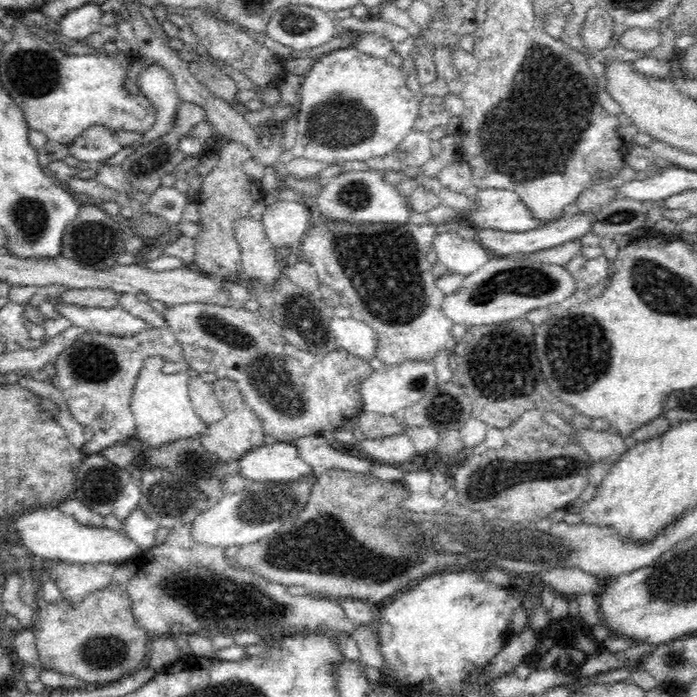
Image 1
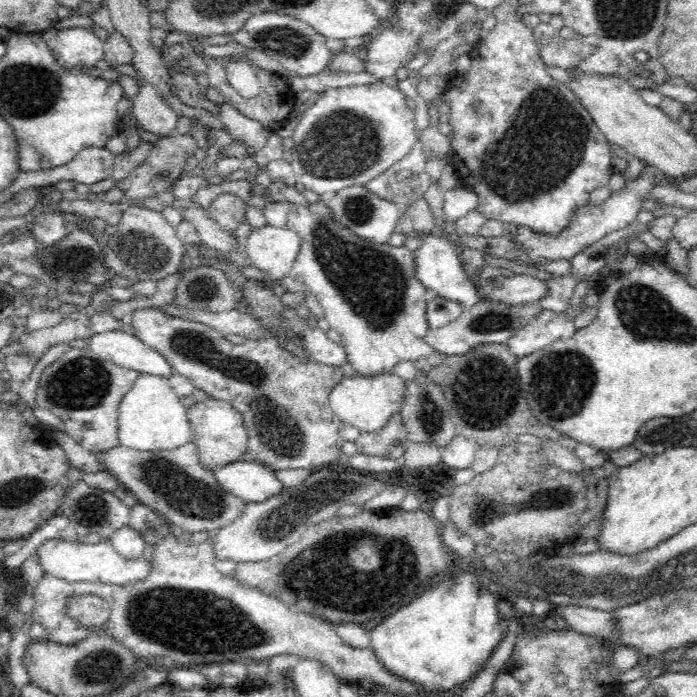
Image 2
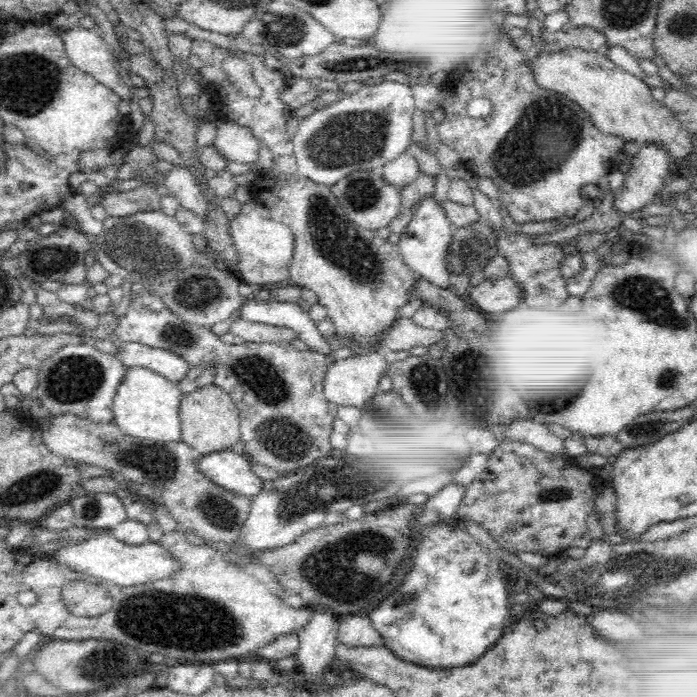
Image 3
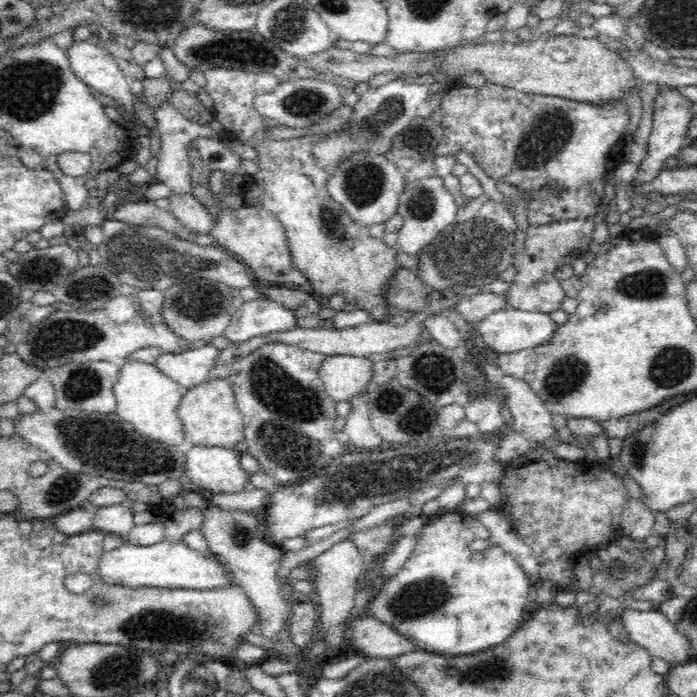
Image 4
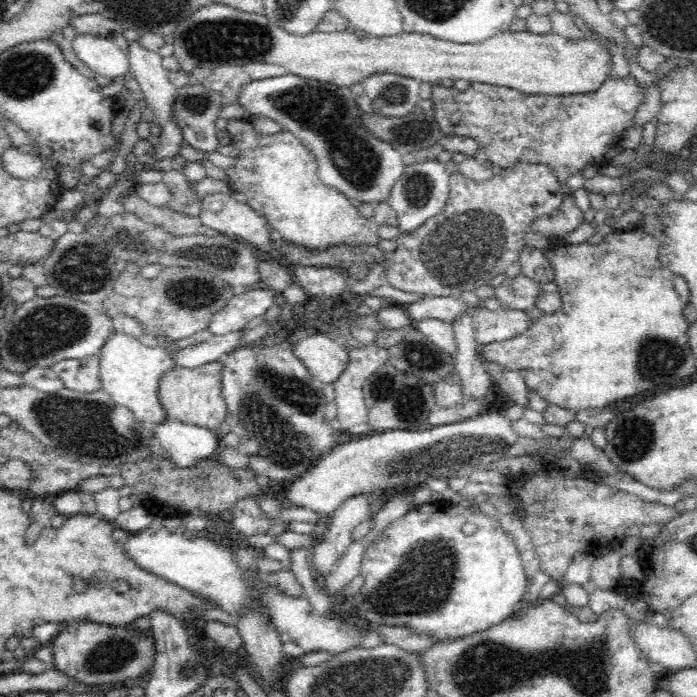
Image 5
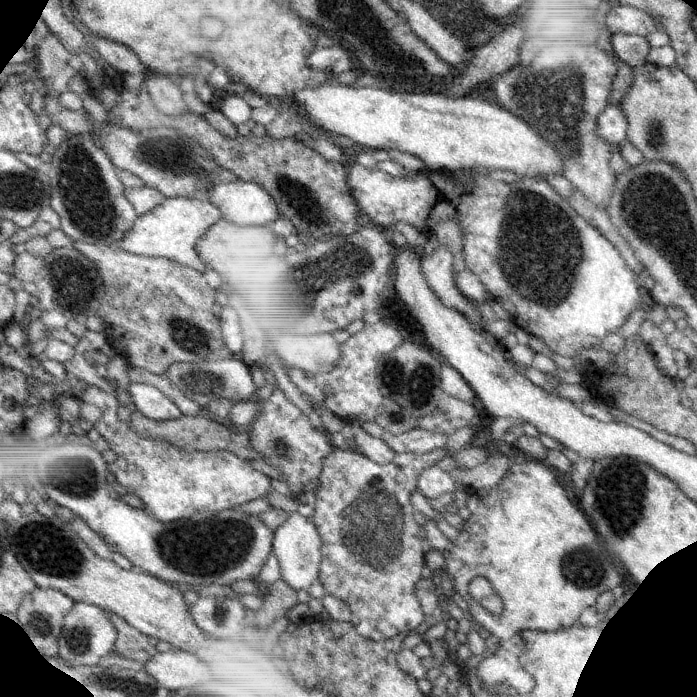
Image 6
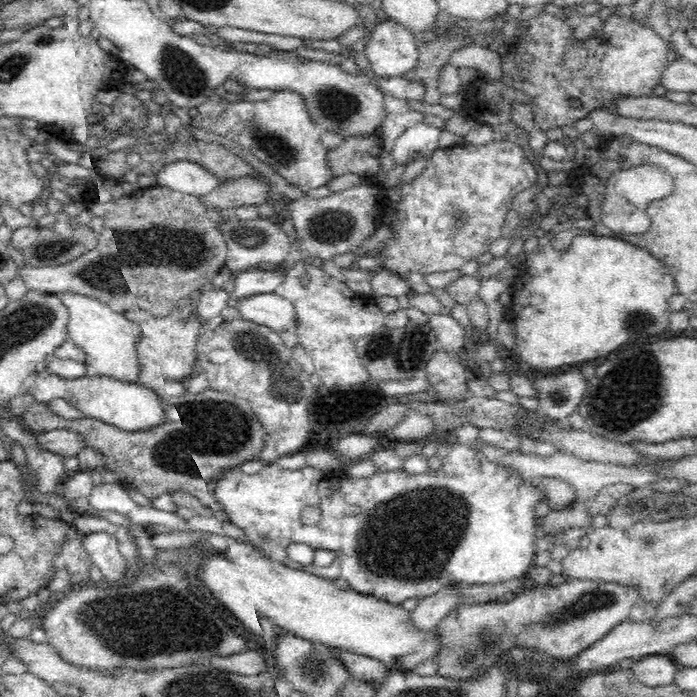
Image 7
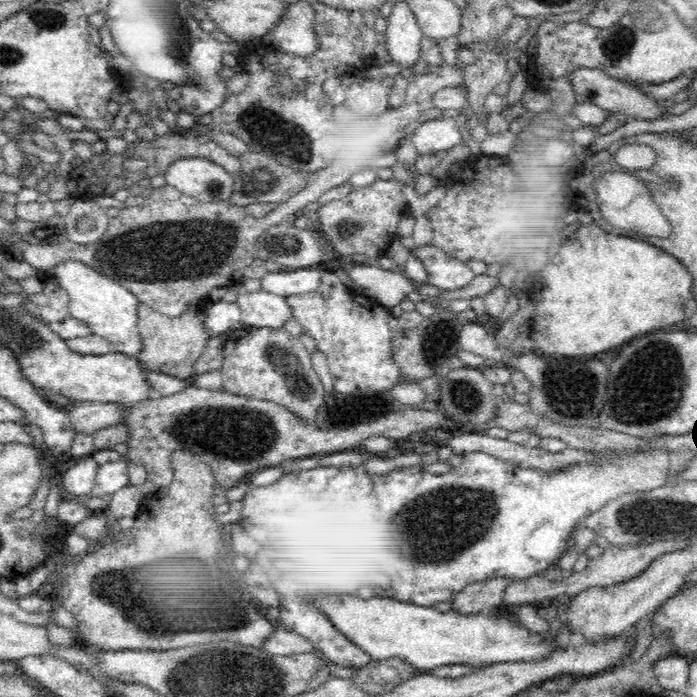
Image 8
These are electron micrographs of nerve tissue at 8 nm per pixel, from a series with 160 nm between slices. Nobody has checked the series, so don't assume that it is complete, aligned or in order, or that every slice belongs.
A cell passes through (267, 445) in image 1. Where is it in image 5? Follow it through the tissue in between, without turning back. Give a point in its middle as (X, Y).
(186, 443)

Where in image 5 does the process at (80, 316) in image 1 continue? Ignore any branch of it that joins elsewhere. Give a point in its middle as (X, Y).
(212, 350)

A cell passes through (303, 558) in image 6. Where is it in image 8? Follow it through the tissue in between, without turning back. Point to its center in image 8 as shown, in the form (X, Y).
(435, 135)

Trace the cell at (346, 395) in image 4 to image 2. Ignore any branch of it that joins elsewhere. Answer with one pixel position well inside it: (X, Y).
(368, 401)

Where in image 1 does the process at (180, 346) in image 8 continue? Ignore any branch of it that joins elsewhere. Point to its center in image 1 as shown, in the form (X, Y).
(239, 431)

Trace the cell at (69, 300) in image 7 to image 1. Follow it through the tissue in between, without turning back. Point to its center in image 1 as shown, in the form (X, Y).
(164, 413)

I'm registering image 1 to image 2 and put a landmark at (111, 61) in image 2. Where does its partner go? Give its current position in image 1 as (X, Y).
(112, 35)

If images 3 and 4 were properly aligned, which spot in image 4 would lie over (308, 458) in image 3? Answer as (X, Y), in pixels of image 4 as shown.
(317, 464)

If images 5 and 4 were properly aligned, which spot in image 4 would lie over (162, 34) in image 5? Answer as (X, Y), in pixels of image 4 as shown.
(161, 43)

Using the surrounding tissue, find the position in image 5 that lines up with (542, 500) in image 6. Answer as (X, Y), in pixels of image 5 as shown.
(581, 368)

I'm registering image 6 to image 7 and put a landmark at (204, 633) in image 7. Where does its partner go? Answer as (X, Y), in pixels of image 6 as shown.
(418, 72)

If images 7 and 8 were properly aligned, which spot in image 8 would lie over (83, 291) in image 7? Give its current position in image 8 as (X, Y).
(92, 276)

